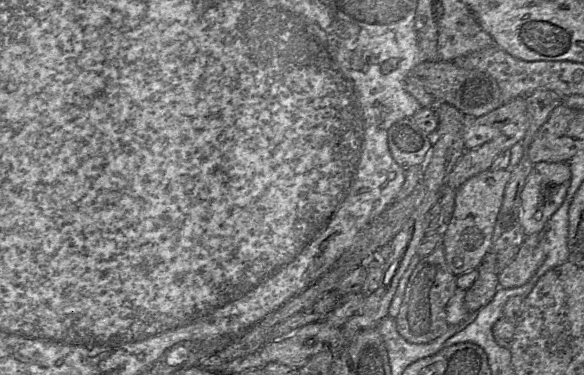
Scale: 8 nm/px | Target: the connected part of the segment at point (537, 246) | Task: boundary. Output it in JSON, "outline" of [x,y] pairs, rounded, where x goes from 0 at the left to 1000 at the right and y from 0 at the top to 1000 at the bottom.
{"outline":[[[930,621],[899,635],[880,693],[853,736],[854,768],[875,771],[901,757],[932,701]]]}

